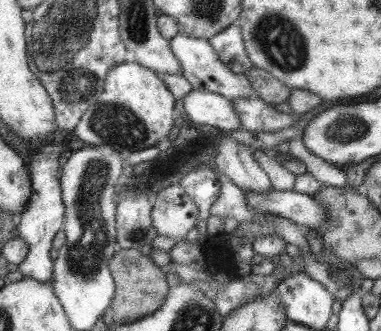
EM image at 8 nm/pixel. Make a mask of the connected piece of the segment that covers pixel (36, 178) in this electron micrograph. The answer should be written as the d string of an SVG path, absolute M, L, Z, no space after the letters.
M59 139L56 143L46 141L44 145L35 149L30 158L30 171L32 174L32 188L35 193L32 195L29 207L20 215L19 238L24 239L29 246L29 255L19 266L19 272L23 279L29 278L39 283L52 282L55 261L50 257L53 248L53 242L56 235L64 229L66 214L66 205L63 201L63 189L61 186L61 176L58 173L58 161L60 161L62 147Z

